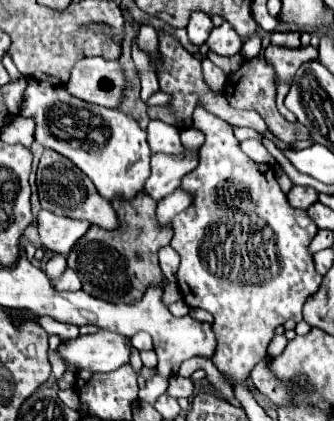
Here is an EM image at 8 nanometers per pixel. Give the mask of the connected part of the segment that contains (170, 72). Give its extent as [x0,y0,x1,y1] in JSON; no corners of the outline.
[148,33,270,133]

